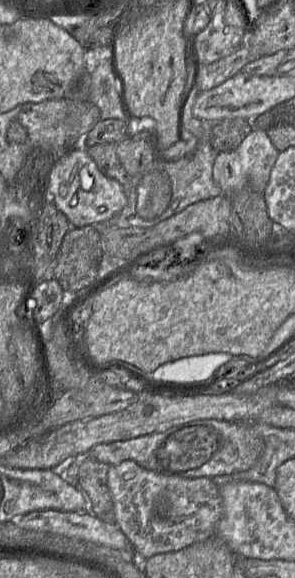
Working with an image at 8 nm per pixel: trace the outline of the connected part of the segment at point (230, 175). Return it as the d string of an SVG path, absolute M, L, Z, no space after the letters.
M254 130L237 149L217 154L213 164L214 181L221 188L223 194L235 193L244 188L263 193L279 153L278 149L272 144L267 130Z

